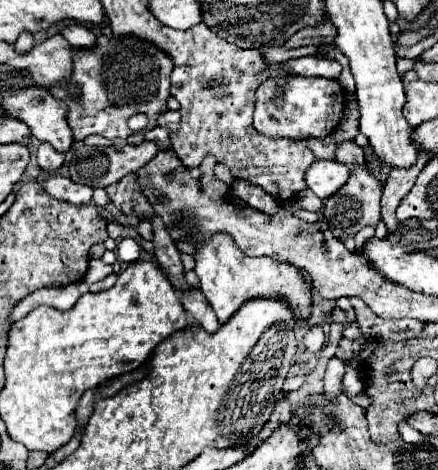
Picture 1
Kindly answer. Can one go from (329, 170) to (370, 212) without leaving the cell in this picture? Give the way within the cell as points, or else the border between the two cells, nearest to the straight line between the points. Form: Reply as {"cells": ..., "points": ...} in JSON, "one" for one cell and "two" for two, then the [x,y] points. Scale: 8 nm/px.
{"cells":"two","points":[[324,202],[346,184],[350,174],[353,172],[352,166]]}

